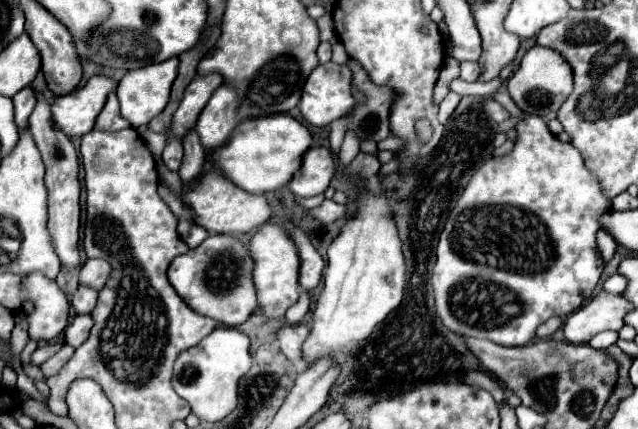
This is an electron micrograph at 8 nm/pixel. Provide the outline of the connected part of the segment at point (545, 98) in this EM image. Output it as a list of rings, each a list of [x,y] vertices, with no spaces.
[[[534,45],[520,61],[520,67],[508,79],[508,91],[514,103],[530,115],[546,117],[548,113],[556,113],[566,97],[572,93],[572,69],[566,61],[552,49]]]

